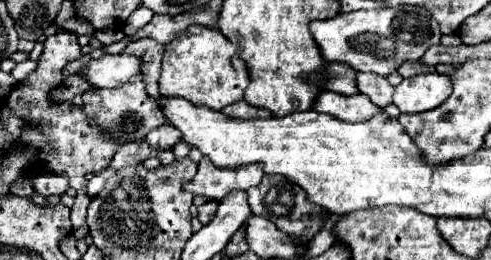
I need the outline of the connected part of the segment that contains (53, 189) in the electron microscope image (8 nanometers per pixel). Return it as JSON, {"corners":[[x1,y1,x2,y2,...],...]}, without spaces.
{"corners":[[39,172,35,176,31,176,31,184,33,190,39,192,41,196,51,196,51,194,65,194,69,188,69,180,65,176,57,176,53,172]]}

